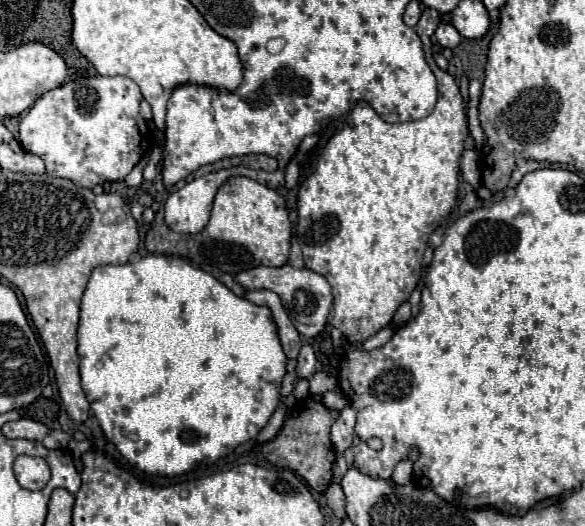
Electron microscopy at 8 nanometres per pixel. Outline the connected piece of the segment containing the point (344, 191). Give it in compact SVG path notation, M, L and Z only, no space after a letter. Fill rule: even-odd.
M430 62L430 68L438 80L438 102L436 102L436 108L426 116L426 118L420 118L420 120L410 120L410 122L402 122L402 124L388 124L384 122L368 102L360 100L354 110L350 112L350 122L342 128L339 132L334 134L328 140L328 144L324 146L324 154L322 158L318 160L318 166L316 166L316 172L306 178L300 186L300 192L298 192L298 224L296 224L296 238L298 238L298 244L300 244L300 250L302 250L302 256L304 256L304 264L308 270L312 272L318 272L322 276L326 276L328 284L332 286L332 296L334 296L334 312L332 312L332 326L338 328L346 338L348 342L352 344L362 344L364 340L368 340L370 336L374 336L378 330L382 330L384 326L388 326L392 322L392 316L396 312L396 308L406 302L412 294L412 290L416 288L420 276L422 276L422 254L424 254L424 248L428 244L428 234L432 232L432 226L430 224L436 224L440 222L444 216L450 214L450 210L456 206L456 190L458 190L458 164L460 164L460 152L464 150L464 142L468 138L468 122L466 122L466 106L464 106L464 100L460 96L460 90L454 82L454 78L440 70L436 66L436 62Z

